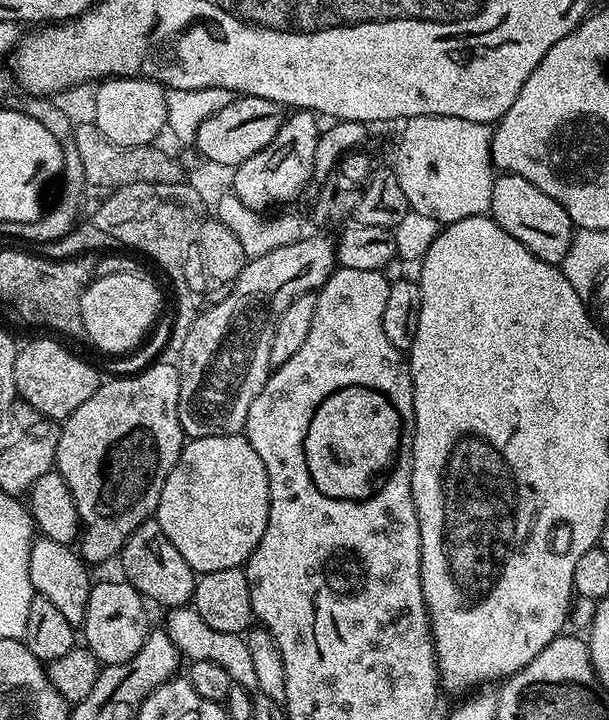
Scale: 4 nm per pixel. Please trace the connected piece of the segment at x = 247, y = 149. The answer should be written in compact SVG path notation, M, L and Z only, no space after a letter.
M237 95L230 106L218 110L218 114L210 114L210 118L206 118L202 126L198 126L195 151L205 160L235 168L237 164L246 162L246 158L254 158L258 150L270 146L270 142L274 142L274 134L278 134L285 119L286 112L281 105L266 98Z

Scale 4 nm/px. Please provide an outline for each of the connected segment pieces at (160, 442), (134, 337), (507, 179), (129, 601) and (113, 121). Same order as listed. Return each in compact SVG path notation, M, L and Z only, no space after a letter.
M159 362L153 364L153 368L148 368L137 376L112 380L109 384L108 381L101 383L99 390L86 398L86 402L82 402L82 406L78 406L78 410L74 410L74 414L70 414L58 428L60 437L54 468L72 495L82 529L78 551L81 560L89 566L104 564L111 556L112 559L119 557L130 534L134 534L137 526L155 513L162 486L186 443L178 414L178 368Z
M136 272L97 275L80 296L84 335L104 352L128 352L148 331L160 312L160 292L152 280Z
M500 174L493 182L493 198L490 215L510 238L518 238L538 258L547 264L563 265L566 254L572 245L574 225L566 210L550 194L538 190L534 182L511 174Z
M123 579L104 580L93 583L90 602L86 602L86 618L82 625L83 643L100 661L101 665L130 662L146 642L150 631L148 608L140 591Z
M117 76L105 78L95 85L95 124L101 136L118 147L146 146L159 141L160 131L165 131L168 119L166 118L166 98L168 92L163 84L157 80L143 80L141 76Z

